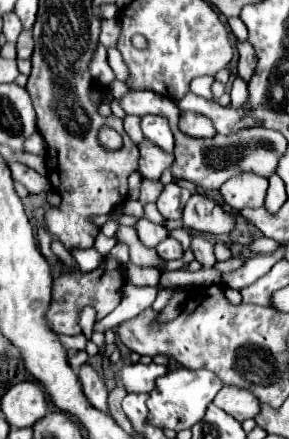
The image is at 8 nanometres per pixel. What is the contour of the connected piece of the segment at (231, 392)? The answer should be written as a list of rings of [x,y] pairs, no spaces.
[[[224,386],[216,394],[214,404],[218,408],[226,410],[238,422],[244,422],[246,418],[254,418],[258,414],[258,410],[260,410],[258,398],[254,398],[254,394],[250,394],[248,390],[238,390],[234,386]]]

